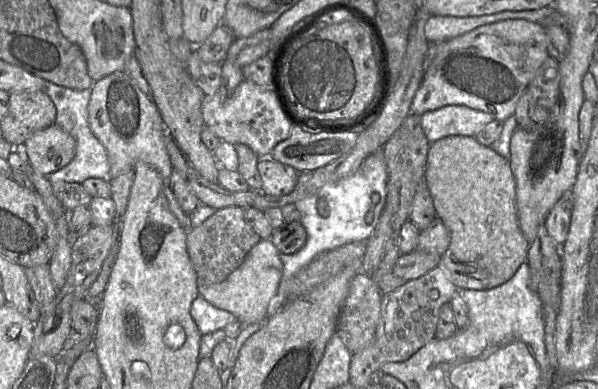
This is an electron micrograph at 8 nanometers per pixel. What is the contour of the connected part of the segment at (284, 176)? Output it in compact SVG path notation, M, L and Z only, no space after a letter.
M264 156L259 157L257 168L262 181L262 193L287 195L295 188L299 173L293 167L276 161L271 156Z

